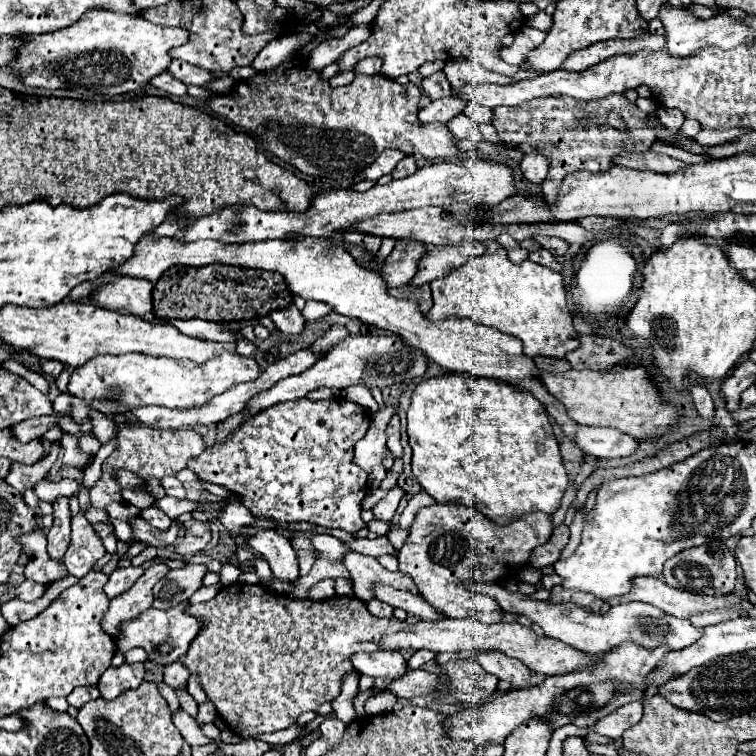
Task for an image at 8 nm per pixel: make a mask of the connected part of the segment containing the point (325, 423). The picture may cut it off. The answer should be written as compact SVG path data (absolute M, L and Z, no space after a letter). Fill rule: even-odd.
M342 396L318 402L308 398L280 402L246 420L246 424L240 426L226 444L216 442L206 450L206 454L202 454L202 458L194 458L194 462L190 462L190 470L194 470L202 480L220 484L232 494L240 496L242 504L250 508L254 516L274 518L284 524L306 520L322 528L358 532L366 526L366 522L360 518L360 502L368 494L368 478L366 472L354 462L354 444L366 434L370 422L372 420L362 406Z

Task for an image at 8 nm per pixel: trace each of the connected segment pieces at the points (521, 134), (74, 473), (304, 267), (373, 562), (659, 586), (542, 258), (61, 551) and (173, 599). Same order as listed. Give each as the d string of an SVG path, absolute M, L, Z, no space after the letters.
M612 94L610 98L602 98L598 102L574 102L570 98L540 98L540 100L524 102L518 107L500 106L493 109L492 126L496 128L504 144L514 146L522 152L536 148L536 150L542 150L542 154L550 154L552 164L546 179L542 182L542 192L548 204L556 202L558 188L566 174L572 174L578 170L588 170L588 172L610 170L612 166L616 166L614 158L620 152L624 152L624 144L618 144L612 138L612 134L606 134L614 130L608 130L602 126L594 126L594 128L574 126L574 118L578 118L578 114L586 114L586 110L594 110L598 114L604 114L606 110L618 110L618 114L626 118L626 126L630 128L642 128L642 118L646 118L646 114L640 112L636 104L628 102L624 94Z
M62 466L60 468L60 476L62 478L70 478L70 480L76 480L80 484L80 488L84 486L82 480L84 480L84 472L86 472L88 466Z
M336 232L334 238L300 238L298 242L288 242L288 240L264 240L264 242L246 242L246 244L224 244L218 240L196 240L196 242L182 242L178 238L158 238L154 234L146 234L136 242L134 254L130 260L122 262L116 270L116 274L124 274L124 276L134 276L134 278L160 278L164 270L168 270L170 266L182 264L182 266L208 266L208 264L230 264L230 266L242 266L242 268L260 268L260 270L268 270L268 272L278 272L284 276L284 282L290 286L290 292L296 292L302 298L314 298L314 300L322 300L328 302L330 306L334 306L332 310L342 314L342 316L354 316L360 318L368 324L374 324L376 328L382 330L390 330L402 338L406 338L406 342L410 342L410 346L418 346L422 350L426 350L426 354L430 354L430 360L434 360L438 366L446 368L448 372L470 372L474 376L488 376L488 378L496 378L496 380L504 380L516 388L528 390L534 398L538 398L548 414L554 416L554 420L564 428L564 432L568 436L574 436L574 422L568 418L564 406L548 392L544 390L542 382L538 382L538 374L540 370L536 368L534 360L528 358L522 352L522 342L514 336L506 336L502 332L498 332L496 328L486 328L474 320L462 320L462 318L446 318L442 322L430 322L428 318L424 318L424 314L420 314L418 304L412 300L398 300L394 296L388 294L384 280L380 278L380 274L360 268L356 264L356 260L348 254L348 250L342 246L344 242L344 232Z
M346 552L344 558L344 568L350 572L350 578L354 582L354 594L356 598L368 602L374 596L374 586L376 584L388 584L398 590L410 590L418 592L414 582L410 582L408 576L402 572L390 572L386 570L374 556L364 556L358 552Z
M638 578L634 582L634 590L626 594L626 598L610 598L610 604L614 602L646 602L652 606L662 608L668 614L674 614L678 618L690 620L692 616L704 614L704 612L716 612L716 610L736 610L740 618L748 616L748 608L744 604L732 602L732 598L710 598L700 594L690 594L682 590L674 590L666 586L660 578Z
M540 248L540 250L536 250L536 252L530 252L528 258L530 258L532 262L542 264L542 266L548 266L548 268L552 268L552 270L556 270L556 272L562 270L562 266L556 262L556 258L554 258L546 248Z
M60 498L52 506L54 506L54 526L48 530L48 554L54 560L62 560L70 544L68 498Z
M184 564L182 568L172 568L154 586L154 608L166 610L190 600L190 596L202 586L206 574L208 570L204 564Z

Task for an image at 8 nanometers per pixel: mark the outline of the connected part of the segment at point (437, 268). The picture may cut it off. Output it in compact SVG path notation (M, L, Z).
M478 240L464 242L462 246L436 246L420 260L418 272L410 280L410 284L414 286L428 284L434 278L440 278L442 274L448 274L452 268L462 266L468 258L480 256L482 252L484 252L484 244Z

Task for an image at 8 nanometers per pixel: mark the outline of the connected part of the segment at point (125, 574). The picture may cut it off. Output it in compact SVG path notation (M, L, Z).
M128 566L128 568L116 568L112 574L110 574L110 580L106 582L104 586L104 592L108 598L114 598L116 594L122 594L126 592L140 576L142 576L144 568L134 568L134 566Z

